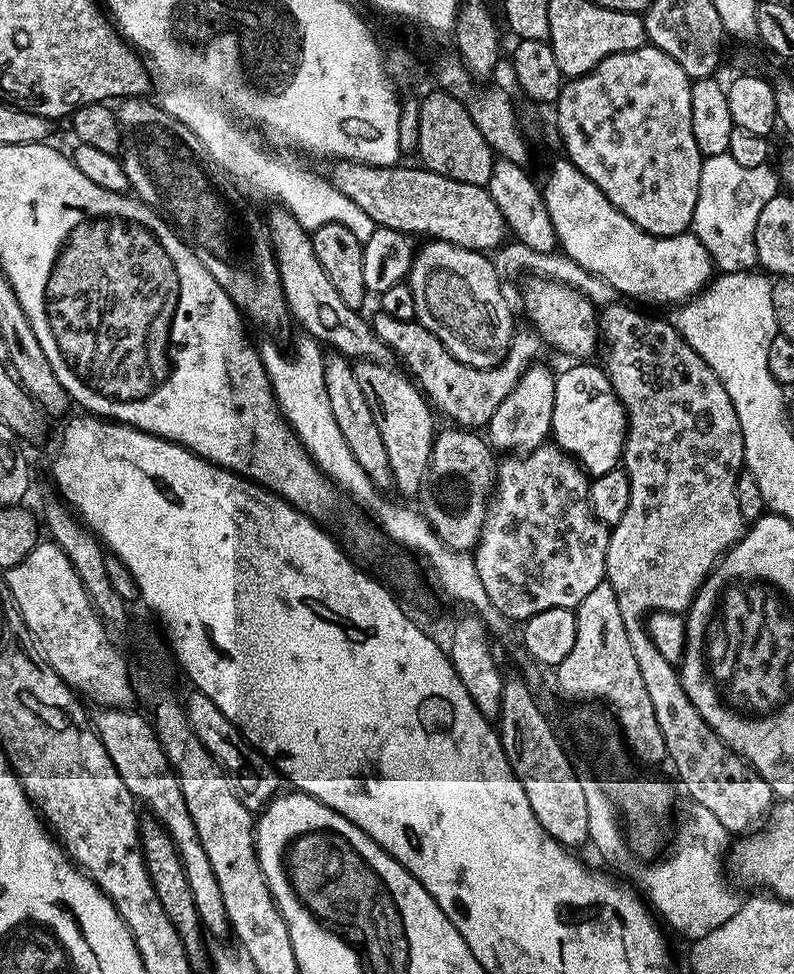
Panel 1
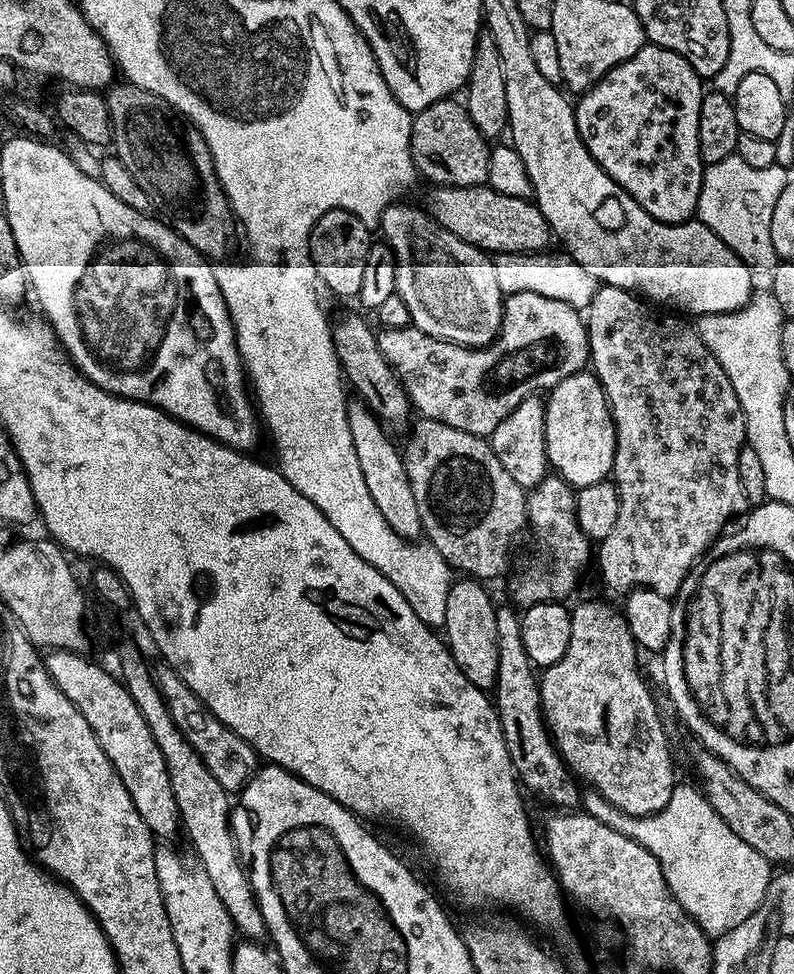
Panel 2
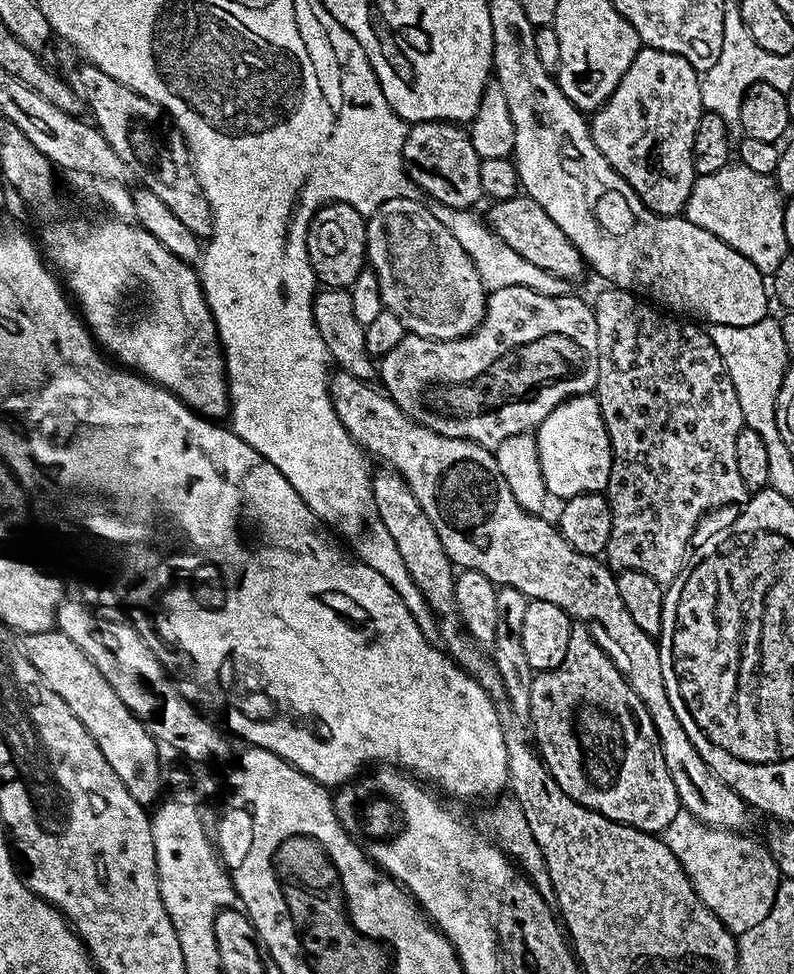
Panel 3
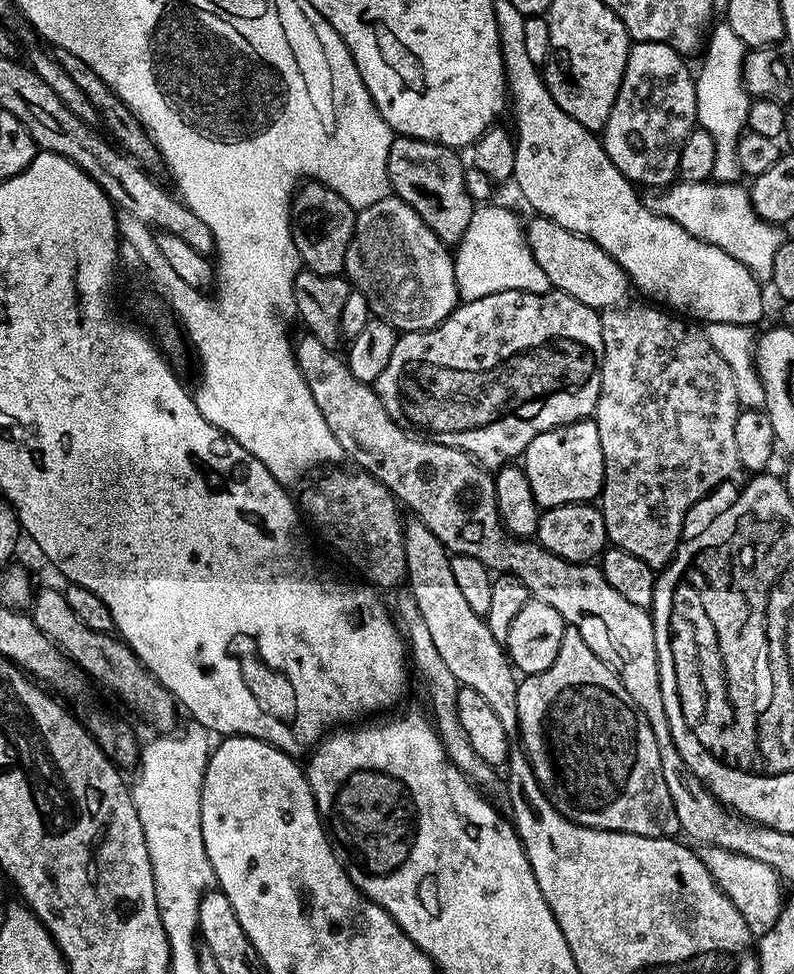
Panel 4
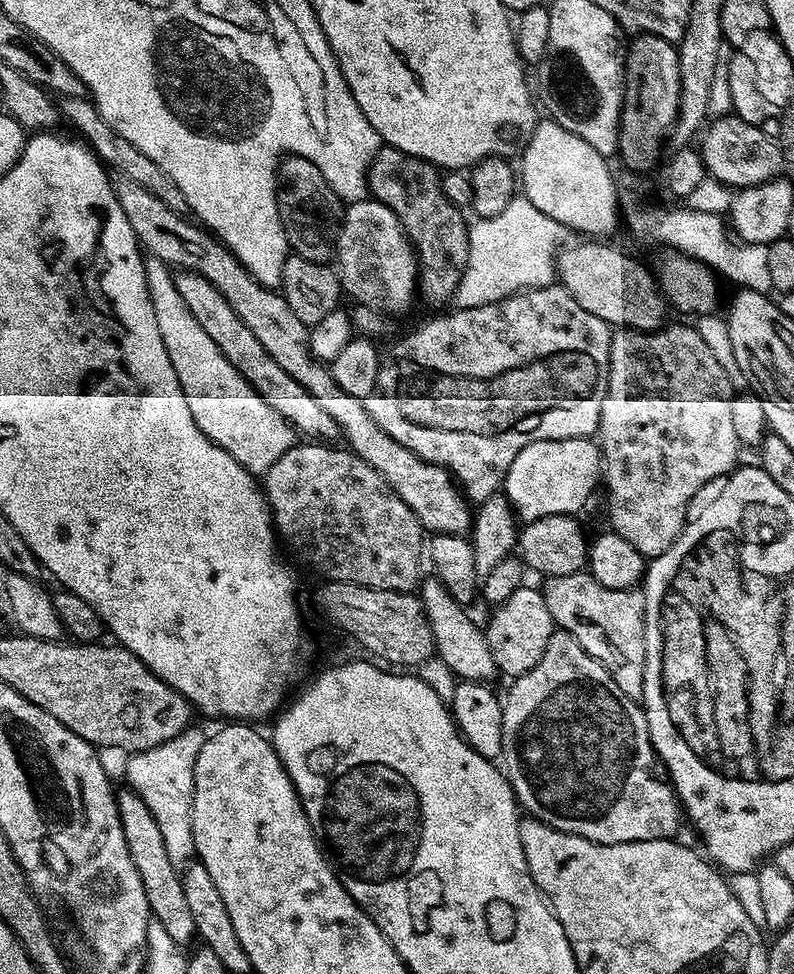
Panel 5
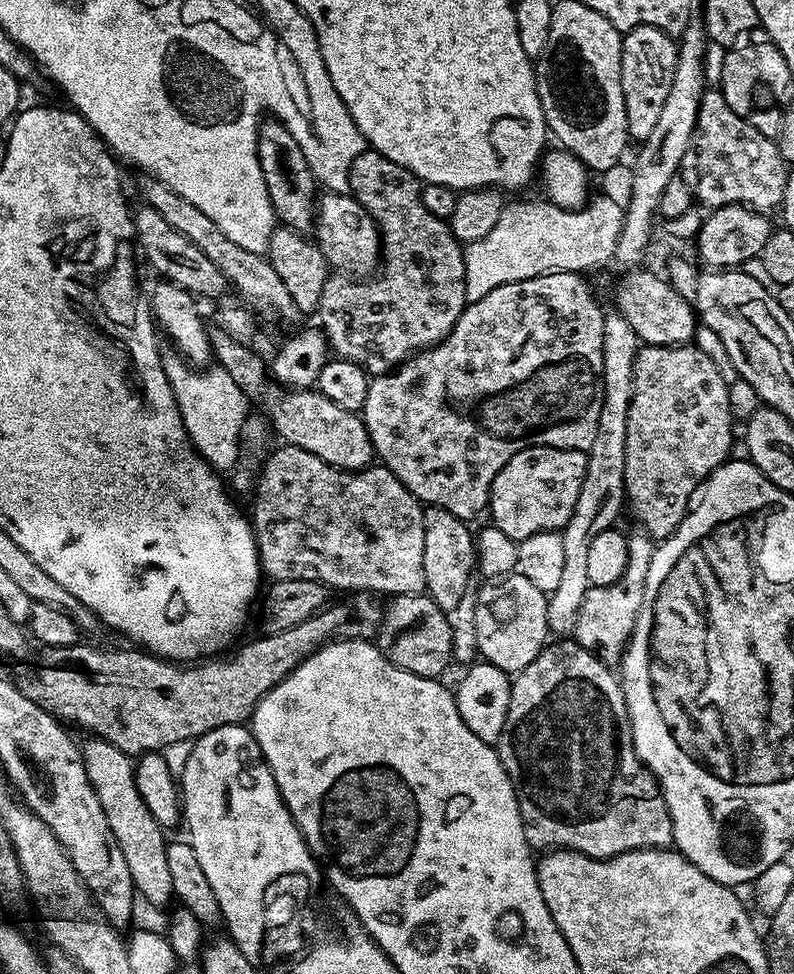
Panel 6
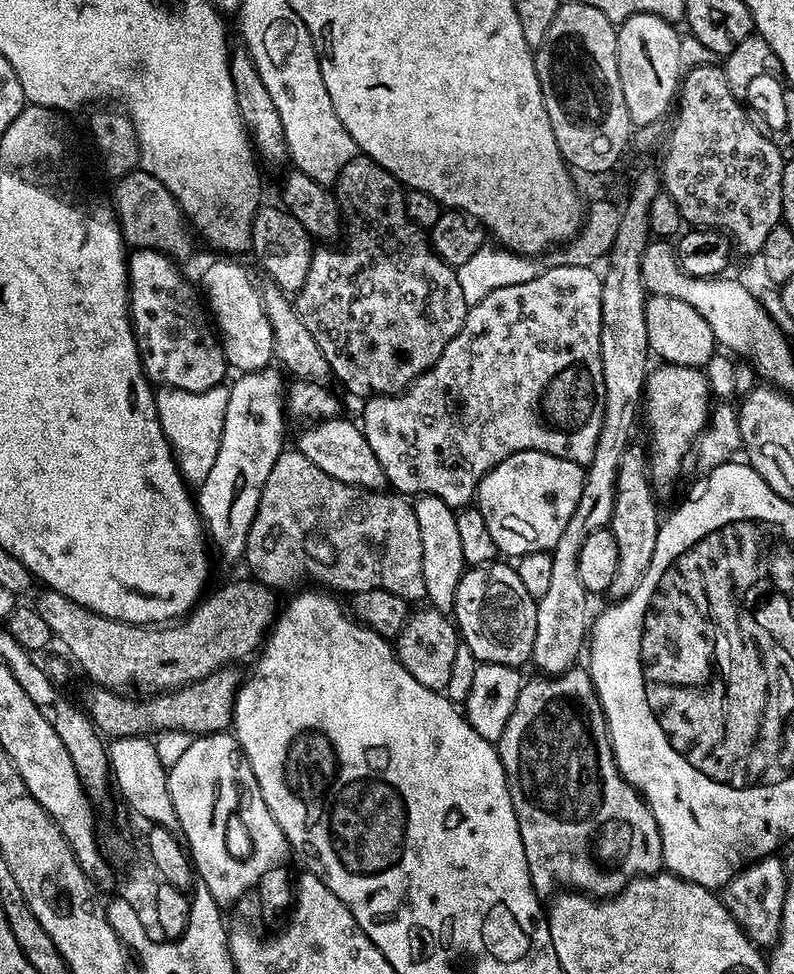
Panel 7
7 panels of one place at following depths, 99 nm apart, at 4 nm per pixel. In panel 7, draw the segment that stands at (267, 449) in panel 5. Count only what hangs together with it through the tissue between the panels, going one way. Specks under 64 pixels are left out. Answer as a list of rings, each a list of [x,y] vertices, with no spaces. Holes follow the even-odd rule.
[[[217,386],[205,392],[187,392],[177,388],[161,387],[156,392],[156,409],[164,437],[176,455],[176,464],[189,485],[206,482],[206,474],[218,458],[218,446],[222,442],[222,422],[226,422],[226,398],[228,388]]]

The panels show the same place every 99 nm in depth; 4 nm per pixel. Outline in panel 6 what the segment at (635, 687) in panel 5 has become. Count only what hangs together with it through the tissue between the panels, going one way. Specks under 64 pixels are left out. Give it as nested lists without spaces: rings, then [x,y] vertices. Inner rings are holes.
[[[640,534],[634,540],[634,562],[610,586],[589,586],[586,598],[582,598],[582,606],[576,615],[574,639],[588,652],[593,652],[599,660],[609,666],[619,665],[624,659],[624,649],[628,647],[628,639],[638,618],[638,610],[642,610],[642,598],[646,594],[646,574],[650,574],[650,562],[656,553],[656,544],[651,536]]]

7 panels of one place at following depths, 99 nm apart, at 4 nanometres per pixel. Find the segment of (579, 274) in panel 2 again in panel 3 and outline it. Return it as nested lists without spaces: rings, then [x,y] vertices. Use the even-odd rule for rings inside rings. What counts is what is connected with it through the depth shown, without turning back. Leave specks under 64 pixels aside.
[[[436,204],[430,207],[430,214],[437,218],[438,222],[446,227],[446,230],[450,230],[450,234],[454,234],[454,238],[458,238],[458,246],[462,246],[462,250],[466,250],[466,254],[474,262],[485,289],[491,290],[502,286],[526,286],[538,294],[565,295],[565,281],[561,280],[559,276],[542,270],[542,266],[534,266],[534,262],[526,262],[526,258],[522,258],[522,254],[518,254],[518,250],[510,250],[510,246],[503,238],[493,232],[481,217],[479,220],[474,213],[475,211],[472,210],[451,208],[445,204]]]

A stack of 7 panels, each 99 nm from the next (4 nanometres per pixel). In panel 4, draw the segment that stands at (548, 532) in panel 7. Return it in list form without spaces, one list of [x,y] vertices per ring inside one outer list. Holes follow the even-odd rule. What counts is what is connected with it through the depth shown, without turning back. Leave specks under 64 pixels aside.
[[[593,419],[563,424],[540,434],[524,451],[522,467],[539,507],[548,509],[566,504],[595,501],[604,486],[605,459]]]

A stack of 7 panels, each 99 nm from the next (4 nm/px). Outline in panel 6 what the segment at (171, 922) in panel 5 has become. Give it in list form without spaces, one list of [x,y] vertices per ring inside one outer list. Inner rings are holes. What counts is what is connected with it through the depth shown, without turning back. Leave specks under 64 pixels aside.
[[[88,738],[88,741],[81,743],[79,747],[82,762],[86,766],[86,778],[90,778],[90,786],[94,794],[98,794],[102,814],[106,814],[110,834],[114,834],[114,842],[118,842],[122,858],[126,858],[132,884],[142,897],[143,903],[145,900],[156,908],[167,909],[174,900],[174,886],[170,883],[170,869],[166,863],[169,841],[164,840],[165,829],[155,820],[153,814],[150,814],[138,792],[133,757],[118,750],[118,746],[95,738]]]

